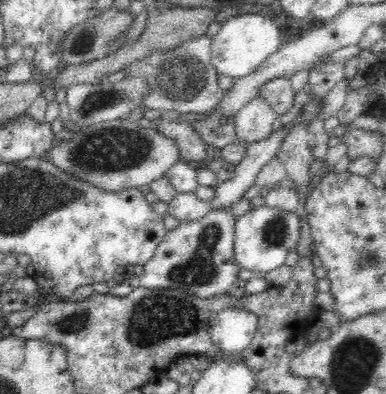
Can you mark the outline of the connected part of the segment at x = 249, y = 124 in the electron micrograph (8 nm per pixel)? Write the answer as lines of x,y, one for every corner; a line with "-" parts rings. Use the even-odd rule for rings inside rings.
252,99
234,115
236,139
248,144
265,139
274,130
277,116
263,99

